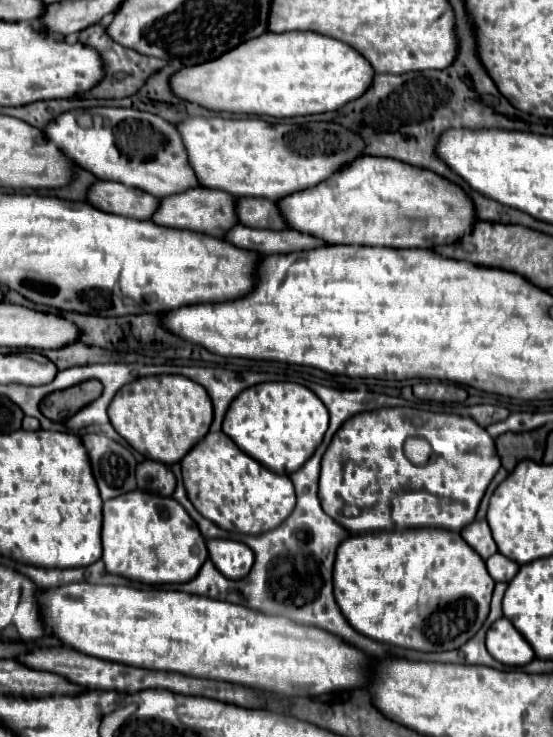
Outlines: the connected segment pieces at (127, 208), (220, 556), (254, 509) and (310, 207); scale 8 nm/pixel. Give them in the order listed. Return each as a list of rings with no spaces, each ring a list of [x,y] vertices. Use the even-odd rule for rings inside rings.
[[[94,181],[86,193],[86,199],[100,211],[132,219],[150,219],[150,209],[154,209],[154,201],[158,201],[150,193],[116,181]]]
[[[210,539],[208,541],[210,561],[228,579],[242,579],[250,573],[254,563],[254,553],[248,545],[230,539]]]
[[[208,433],[182,459],[182,477],[188,499],[206,519],[232,533],[260,535],[278,527],[294,509],[296,495],[288,475],[278,475],[240,451],[230,437]]]
[[[370,155],[356,157],[354,161],[342,165],[342,169],[332,173],[320,185],[294,191],[288,197],[276,201],[276,205],[286,223],[286,229],[314,235],[328,245],[432,249],[434,245],[458,241],[458,237],[462,237],[462,233],[466,233],[466,229],[470,229],[470,225],[474,223],[472,201],[466,197],[466,193],[460,187],[452,185],[450,181],[426,169],[418,169],[402,161],[390,161],[386,157],[370,157]]]

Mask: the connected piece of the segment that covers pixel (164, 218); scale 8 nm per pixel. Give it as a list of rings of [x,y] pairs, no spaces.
[[[198,187],[162,197],[158,209],[152,215],[152,221],[156,225],[188,229],[188,231],[210,235],[210,237],[222,237],[230,227],[238,223],[238,219],[234,217],[234,197],[230,197],[228,193],[218,193],[218,189],[210,191],[210,189],[198,189]]]

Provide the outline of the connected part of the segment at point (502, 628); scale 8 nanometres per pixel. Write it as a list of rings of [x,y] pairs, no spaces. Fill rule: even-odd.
[[[506,617],[498,619],[486,633],[486,649],[488,653],[500,661],[502,665],[522,667],[534,659],[534,651],[530,643],[506,621]]]

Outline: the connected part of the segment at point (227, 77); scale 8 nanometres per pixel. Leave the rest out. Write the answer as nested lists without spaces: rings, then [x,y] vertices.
[[[288,31],[288,33],[264,33],[262,37],[238,45],[226,57],[210,61],[210,65],[186,67],[172,77],[172,91],[192,103],[198,103],[212,111],[248,113],[248,115],[270,115],[270,117],[296,117],[314,115],[326,111],[338,111],[348,101],[360,99],[374,83],[376,71],[368,59],[354,51],[354,47],[314,33],[314,31]]]

